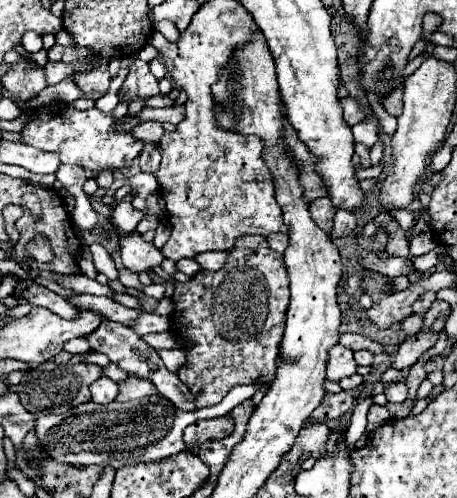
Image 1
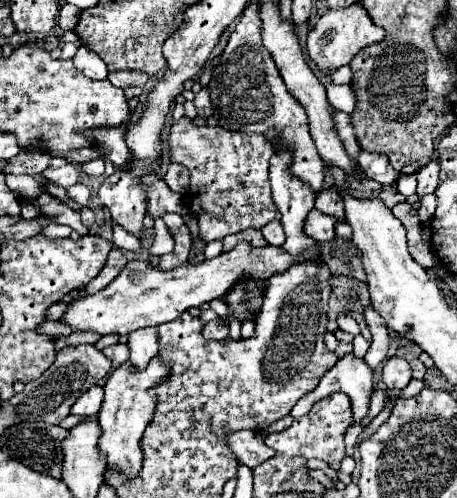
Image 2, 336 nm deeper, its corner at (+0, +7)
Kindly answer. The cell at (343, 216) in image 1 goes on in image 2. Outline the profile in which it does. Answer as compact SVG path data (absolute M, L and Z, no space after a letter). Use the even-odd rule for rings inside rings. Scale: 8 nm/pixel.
M311 209L311 213L305 219L303 231L315 241L331 241L335 237L335 219L319 213L317 209Z

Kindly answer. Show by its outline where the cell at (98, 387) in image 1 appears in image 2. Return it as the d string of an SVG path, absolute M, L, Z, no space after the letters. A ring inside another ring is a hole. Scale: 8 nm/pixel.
M93 385L87 393L83 393L77 403L71 407L71 415L87 415L87 417L95 417L101 409L103 403L103 387Z

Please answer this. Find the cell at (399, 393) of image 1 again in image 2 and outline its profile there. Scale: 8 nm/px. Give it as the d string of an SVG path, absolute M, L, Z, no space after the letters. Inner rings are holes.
M391 357L385 361L383 367L383 383L389 389L403 389L407 387L411 381L411 367L405 359L399 357Z

